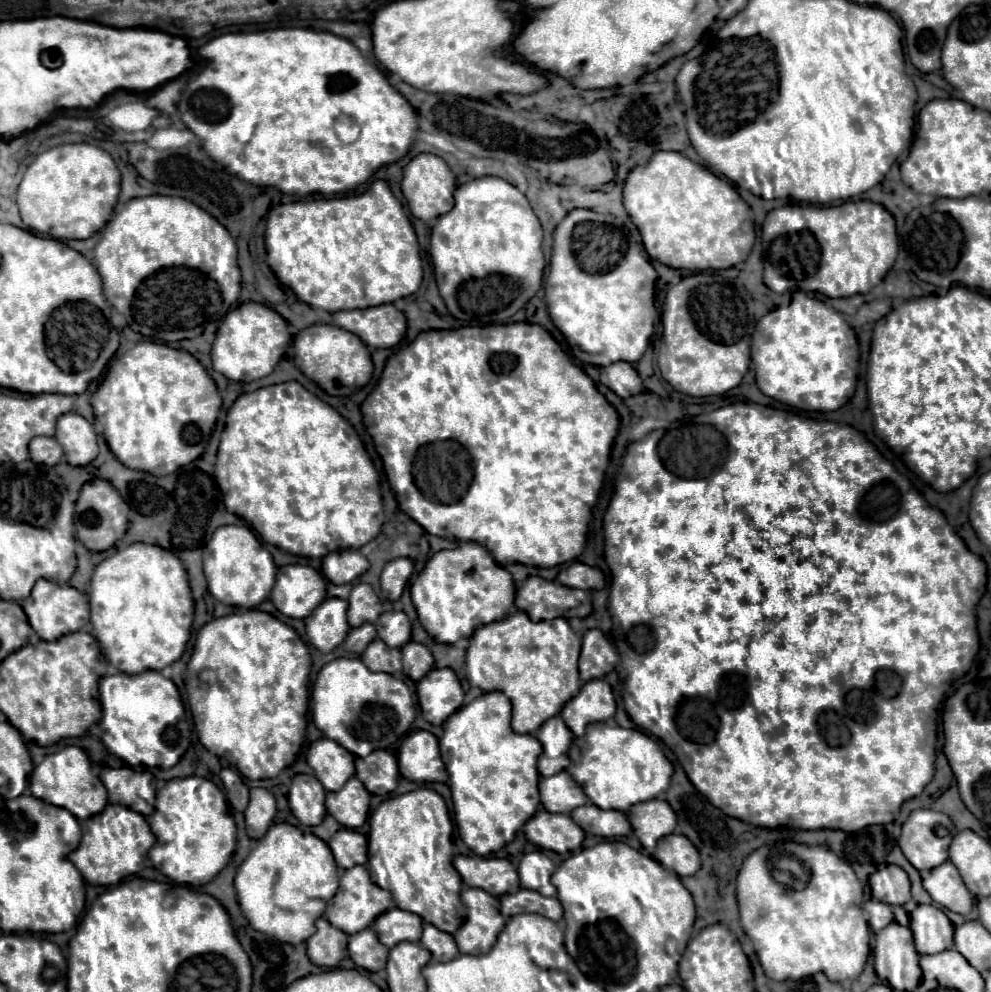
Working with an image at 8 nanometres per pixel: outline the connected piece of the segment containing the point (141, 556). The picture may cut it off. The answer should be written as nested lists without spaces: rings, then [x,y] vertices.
[[[137,542],[97,564],[89,588],[89,608],[93,636],[99,640],[105,658],[121,672],[135,674],[143,670],[163,670],[165,666],[179,660],[185,652],[193,622],[193,598],[187,572],[175,554],[159,546]]]

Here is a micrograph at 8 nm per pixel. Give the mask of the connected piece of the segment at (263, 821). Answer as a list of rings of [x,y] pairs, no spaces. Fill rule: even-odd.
[[[251,788],[249,806],[245,810],[245,824],[247,824],[247,834],[253,840],[259,840],[265,836],[269,824],[275,818],[275,798],[271,792],[265,788]]]

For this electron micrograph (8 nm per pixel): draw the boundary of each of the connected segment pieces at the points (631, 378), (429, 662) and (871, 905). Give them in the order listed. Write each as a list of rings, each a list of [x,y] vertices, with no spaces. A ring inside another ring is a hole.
[[[615,362],[601,370],[601,384],[611,388],[617,396],[629,398],[643,390],[641,378],[629,362]]]
[[[409,640],[401,648],[401,654],[403,654],[403,674],[415,682],[421,680],[435,666],[431,652],[423,644],[417,644],[413,640]]]
[[[877,900],[863,902],[863,910],[867,914],[867,922],[873,928],[873,932],[879,932],[887,924],[893,922],[893,910],[889,904],[879,904]]]

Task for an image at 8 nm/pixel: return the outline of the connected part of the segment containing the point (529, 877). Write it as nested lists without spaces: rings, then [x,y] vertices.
[[[529,852],[519,862],[519,880],[523,888],[537,890],[543,896],[555,896],[555,886],[551,884],[551,874],[555,872],[553,862],[541,852]]]

